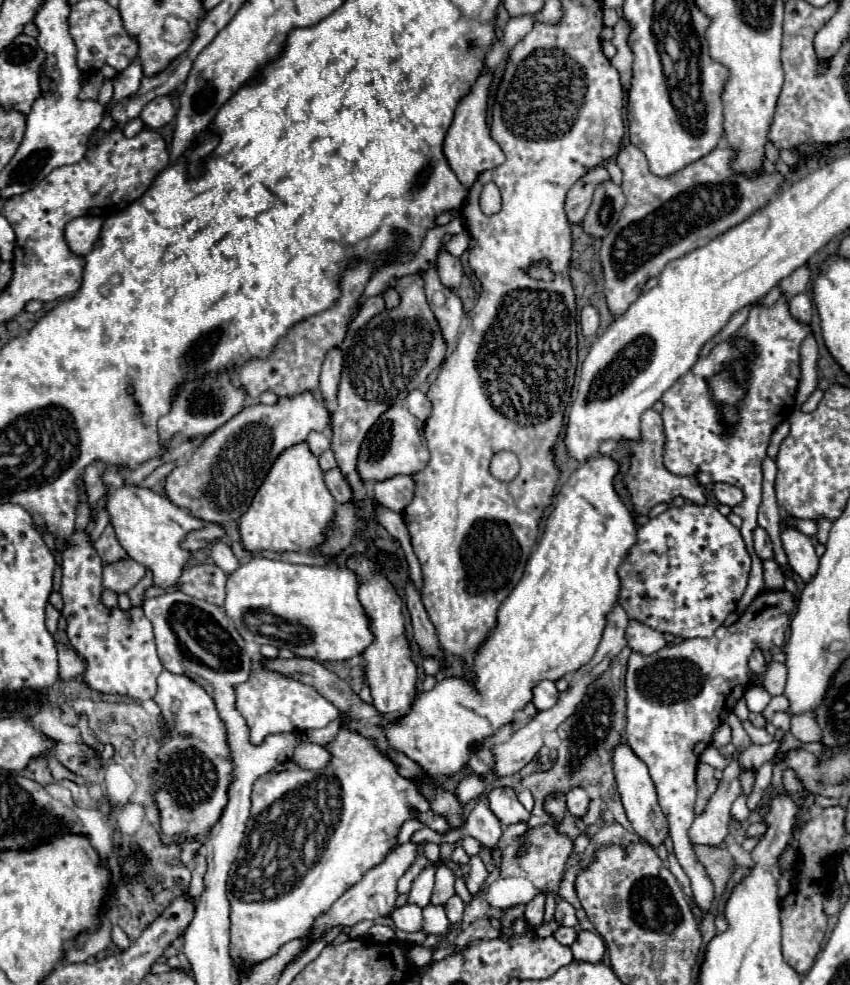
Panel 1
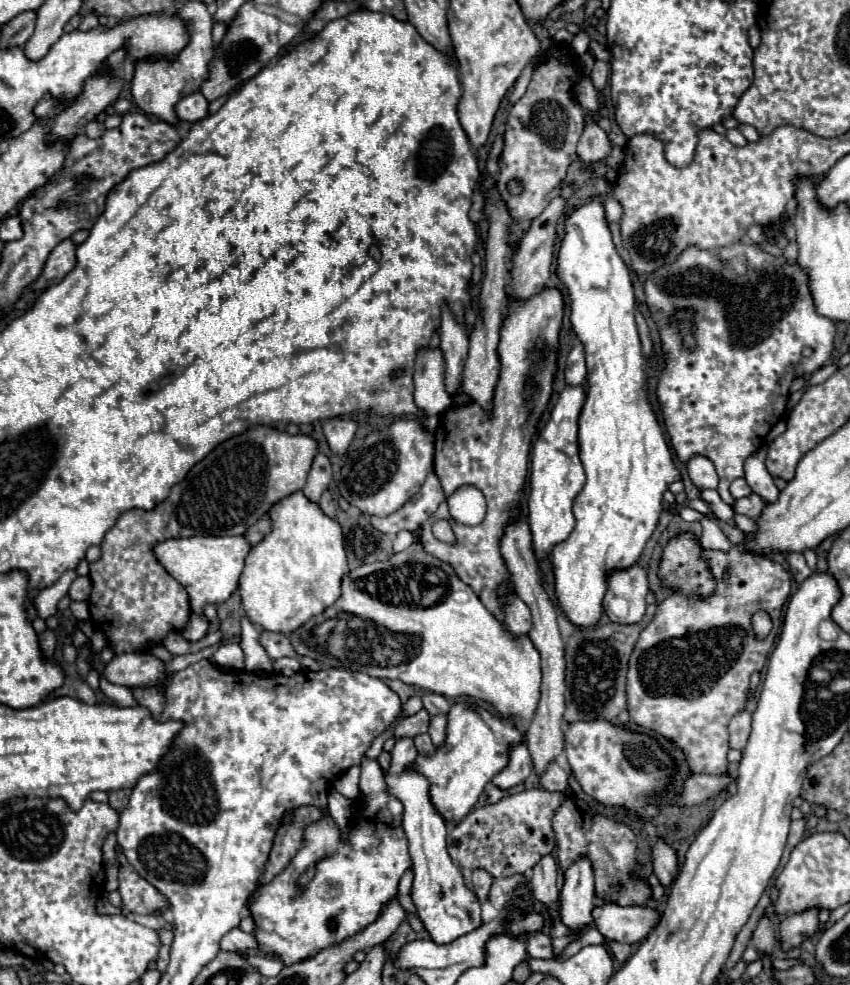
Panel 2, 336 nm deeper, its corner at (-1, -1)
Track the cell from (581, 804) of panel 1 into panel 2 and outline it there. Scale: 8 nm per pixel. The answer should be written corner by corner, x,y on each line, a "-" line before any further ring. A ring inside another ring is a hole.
550,763
548,771
540,777
540,783
548,791
566,791
568,789
568,773
558,767
558,763

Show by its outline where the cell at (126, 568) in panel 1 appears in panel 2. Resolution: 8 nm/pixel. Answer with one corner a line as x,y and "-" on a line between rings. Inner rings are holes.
78,577
78,579
70,585
68,595
70,595
72,601
88,601
90,591
92,591
92,581
90,581
90,577

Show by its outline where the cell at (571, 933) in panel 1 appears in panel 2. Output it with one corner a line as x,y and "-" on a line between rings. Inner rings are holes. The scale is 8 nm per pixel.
536,933
528,939
528,955
534,959
552,959
554,949
552,949
552,937
544,933

